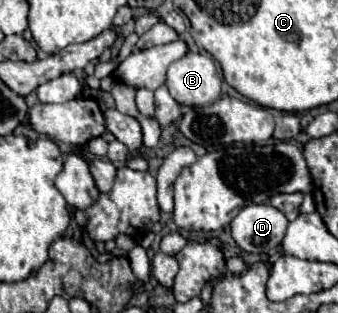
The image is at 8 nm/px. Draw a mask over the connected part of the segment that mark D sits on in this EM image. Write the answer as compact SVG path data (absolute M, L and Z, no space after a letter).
M245 205L231 221L235 243L247 253L267 253L277 247L287 231L287 217L271 205Z

